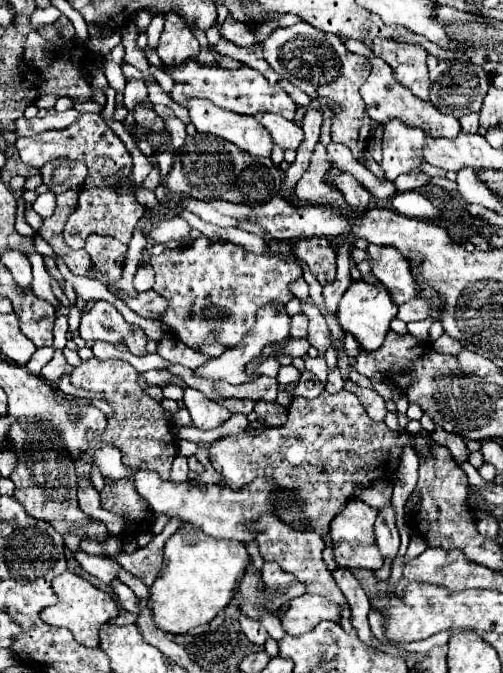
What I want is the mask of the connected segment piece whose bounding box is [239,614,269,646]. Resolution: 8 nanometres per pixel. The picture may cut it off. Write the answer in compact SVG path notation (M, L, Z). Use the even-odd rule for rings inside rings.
M245 614L239 618L239 622L241 622L241 630L243 630L245 636L249 638L249 642L253 642L253 644L257 644L257 646L263 646L263 644L265 644L265 640L269 638L269 634L267 634L267 630L265 630L259 622L247 618Z

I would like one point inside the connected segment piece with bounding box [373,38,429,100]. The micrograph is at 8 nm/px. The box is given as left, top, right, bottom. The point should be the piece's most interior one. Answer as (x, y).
(408, 62)

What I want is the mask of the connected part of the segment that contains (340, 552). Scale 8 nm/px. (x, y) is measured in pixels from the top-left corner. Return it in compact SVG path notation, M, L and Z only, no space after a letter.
M351 498L347 502L347 506L343 508L343 512L339 512L331 520L329 532L331 532L331 538L333 538L333 560L335 560L337 566L343 566L343 568L369 568L369 570L381 568L383 556L377 548L375 532L373 532L375 518L377 518L375 508L371 508L363 500Z

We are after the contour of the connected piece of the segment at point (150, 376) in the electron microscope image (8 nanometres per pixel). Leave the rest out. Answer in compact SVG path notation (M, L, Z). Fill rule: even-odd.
M149 370L149 372L143 372L141 376L147 386L159 386L159 388L169 386L173 380L173 374L167 370Z

